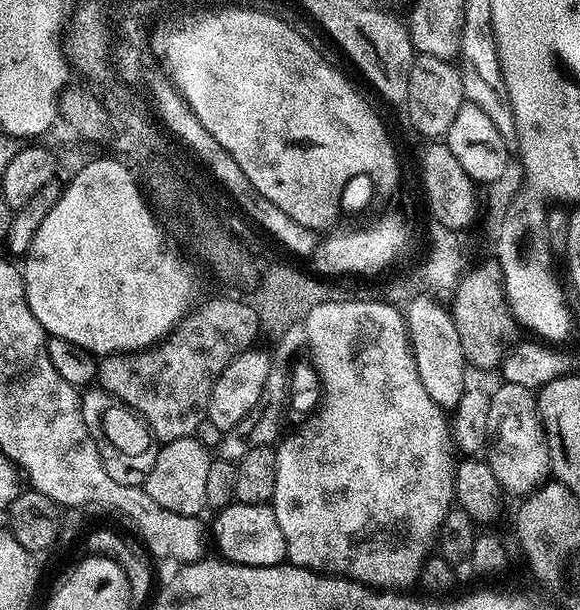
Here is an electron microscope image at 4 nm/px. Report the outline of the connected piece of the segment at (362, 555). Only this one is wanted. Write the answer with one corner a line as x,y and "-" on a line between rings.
336,297
315,306
315,309
305,315
305,350
311,363
313,359
317,366
317,375
325,386
325,392
321,395
321,404
318,405
313,420
306,427
301,427
298,431
286,430
280,436
283,473
275,502
279,517
283,517
283,529
287,529
287,537
291,541
292,562
328,575
342,575
377,590
408,592
426,584
427,568
440,550
443,521
447,521
455,509
455,500
459,495
459,462
457,463
457,455
453,452
455,439
451,434
450,420
449,423
445,420
446,412
437,407
427,393
426,386
419,377
419,369
413,359
413,348
403,330
402,320
397,320
397,311
392,306
389,307
384,307
381,303
356,303
353,299

